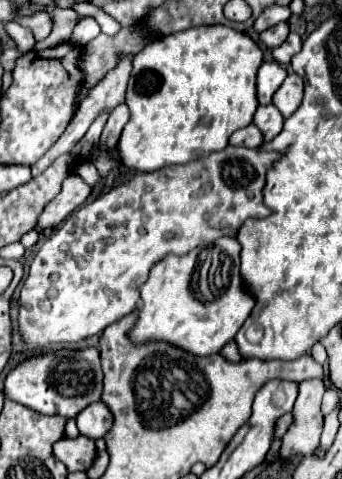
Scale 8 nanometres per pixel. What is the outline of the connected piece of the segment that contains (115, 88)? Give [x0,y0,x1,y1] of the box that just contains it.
[31,56,133,176]

